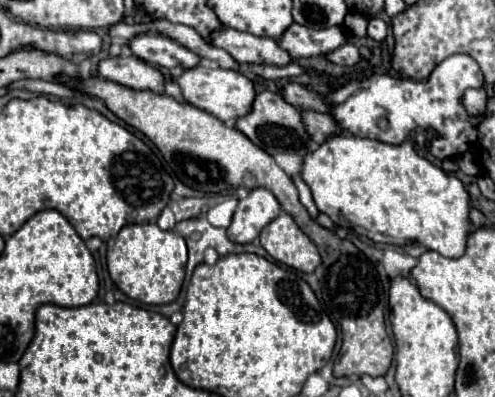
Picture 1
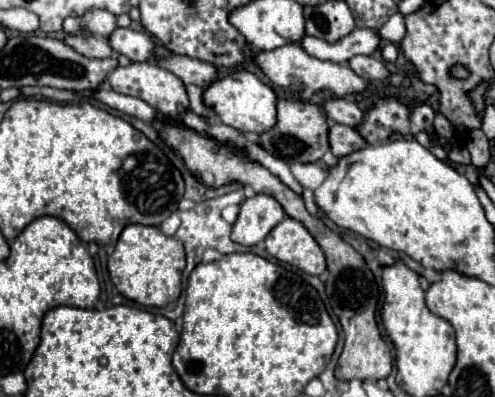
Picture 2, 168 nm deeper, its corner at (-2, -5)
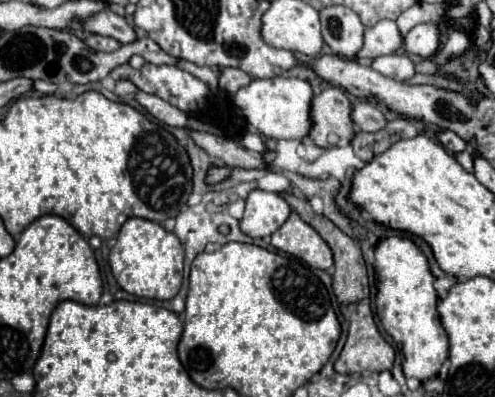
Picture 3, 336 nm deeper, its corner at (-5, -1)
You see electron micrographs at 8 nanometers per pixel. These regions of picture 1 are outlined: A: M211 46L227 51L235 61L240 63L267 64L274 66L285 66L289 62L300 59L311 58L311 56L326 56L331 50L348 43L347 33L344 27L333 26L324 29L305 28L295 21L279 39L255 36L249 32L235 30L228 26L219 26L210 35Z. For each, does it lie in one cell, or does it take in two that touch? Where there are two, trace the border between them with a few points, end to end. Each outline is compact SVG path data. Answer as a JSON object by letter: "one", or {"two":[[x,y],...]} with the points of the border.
{"A":{"two":[[277,39],[277,44],[292,60]]}}

